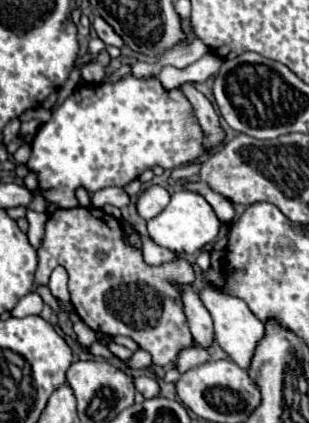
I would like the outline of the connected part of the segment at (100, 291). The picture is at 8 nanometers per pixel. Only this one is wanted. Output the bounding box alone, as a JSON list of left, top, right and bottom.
[35,206,195,366]

